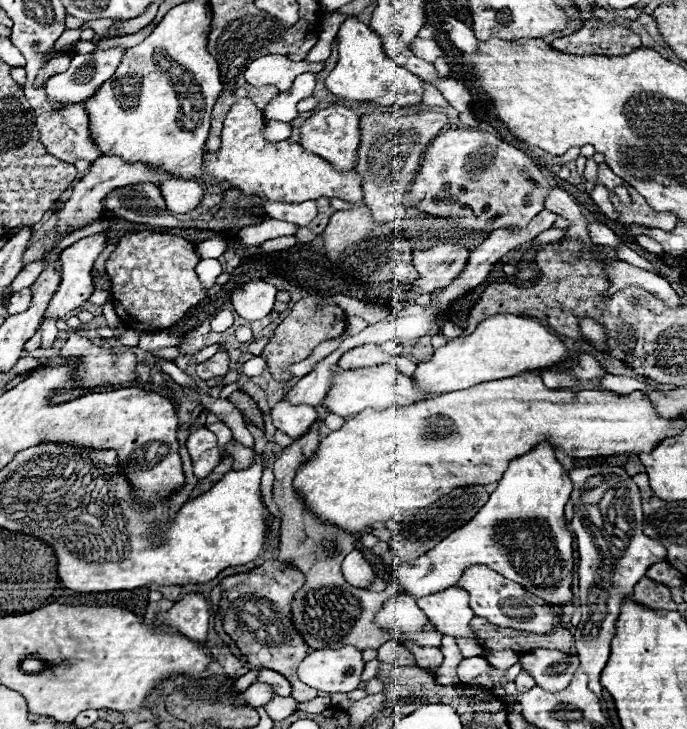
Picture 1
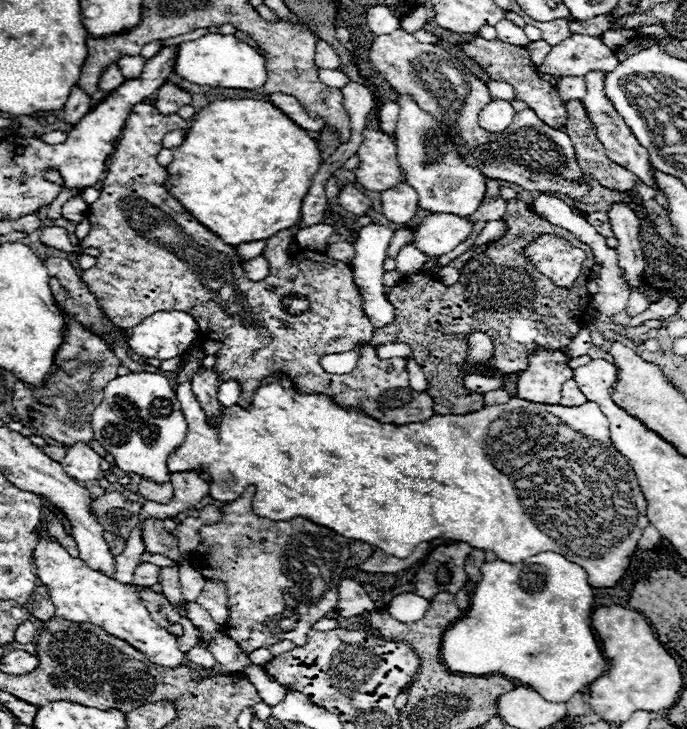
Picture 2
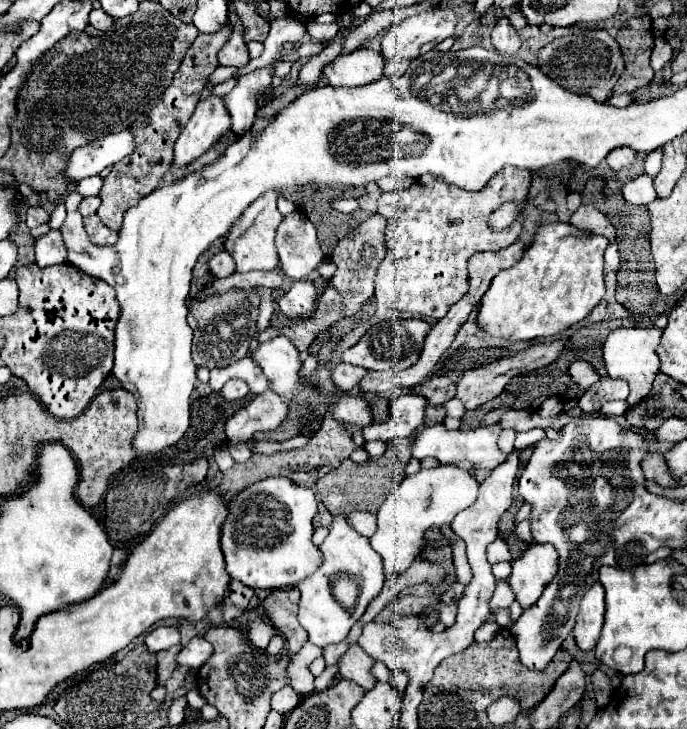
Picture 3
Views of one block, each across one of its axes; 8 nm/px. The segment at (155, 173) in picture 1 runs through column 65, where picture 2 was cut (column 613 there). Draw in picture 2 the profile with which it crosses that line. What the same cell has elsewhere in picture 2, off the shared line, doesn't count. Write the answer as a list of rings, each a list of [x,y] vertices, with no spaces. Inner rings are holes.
[[[614,202],[610,204],[610,226],[614,232],[614,238],[618,240],[616,246],[616,254],[618,254],[618,264],[620,270],[624,270],[624,280],[628,282],[628,286],[632,290],[642,286],[642,278],[644,278],[644,268],[646,268],[646,260],[644,260],[644,252],[638,240],[638,232],[640,232],[640,220],[638,216],[622,202]]]

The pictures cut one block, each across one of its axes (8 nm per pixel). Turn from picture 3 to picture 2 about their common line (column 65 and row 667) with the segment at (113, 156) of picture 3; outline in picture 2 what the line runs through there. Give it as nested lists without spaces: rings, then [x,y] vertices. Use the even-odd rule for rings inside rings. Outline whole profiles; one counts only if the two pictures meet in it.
[[[42,538],[38,542],[34,550],[34,564],[38,568],[36,576],[46,586],[48,596],[56,606],[56,616],[68,622],[90,622],[100,626],[108,634],[126,640],[158,666],[176,668],[184,662],[184,654],[178,650],[178,638],[156,624],[144,604],[140,604],[140,586],[124,586],[112,578],[106,578],[104,574],[88,568],[80,558],[72,558],[56,540]]]

